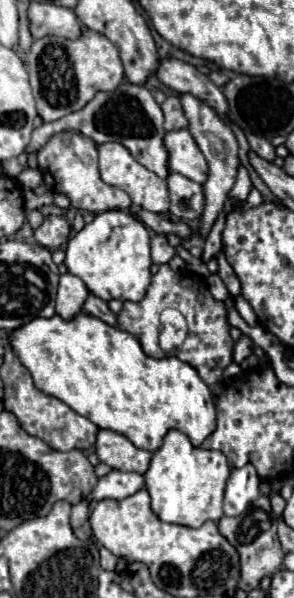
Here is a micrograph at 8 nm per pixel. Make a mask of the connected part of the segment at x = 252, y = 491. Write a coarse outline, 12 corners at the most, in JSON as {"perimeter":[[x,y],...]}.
{"perimeter":[[253,464],[235,468],[225,516],[239,516],[261,496]]}

